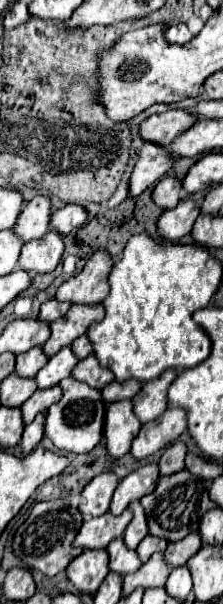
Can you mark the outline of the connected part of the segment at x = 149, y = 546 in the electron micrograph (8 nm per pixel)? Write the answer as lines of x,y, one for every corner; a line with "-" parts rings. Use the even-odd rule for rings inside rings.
150,533
140,541
140,545
138,545
136,551
138,551
138,555
140,555
142,561
146,561
154,551
158,551
158,541
160,541
160,539
156,539
156,537
150,535

